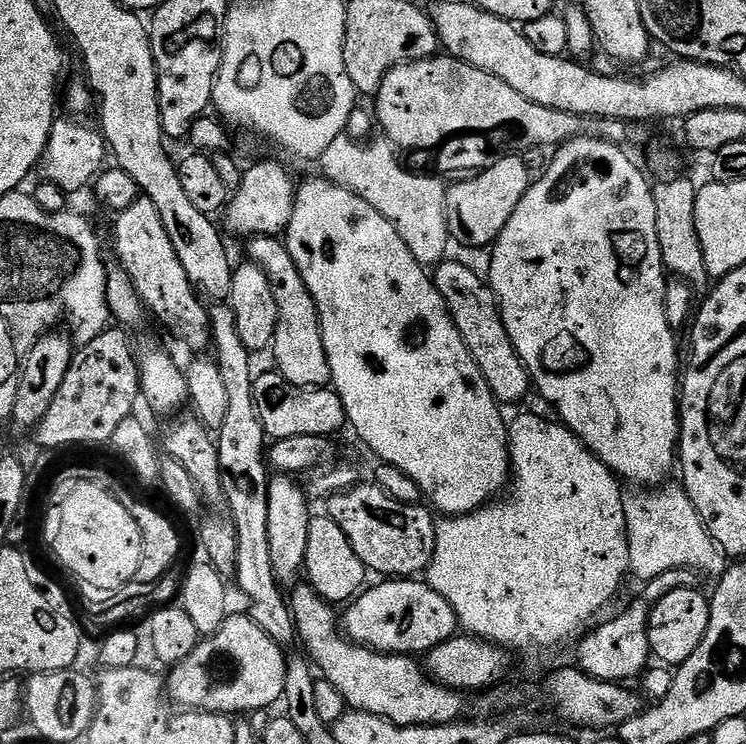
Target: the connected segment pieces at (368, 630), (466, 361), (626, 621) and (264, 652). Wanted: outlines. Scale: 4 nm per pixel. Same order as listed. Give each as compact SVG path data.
M388 578L380 583L384 584L361 591L343 609L342 632L353 644L363 644L375 652L412 656L427 654L434 646L457 635L456 611L450 602L446 602L446 598L442 598L442 594L438 594L438 590L434 590L423 579Z
M325 178L317 179L308 180L304 185L301 183L296 189L296 205L288 223L286 243L290 250L290 258L294 258L294 266L298 266L298 274L302 274L302 282L306 282L306 290L310 290L316 303L320 315L322 342L326 346L326 358L330 362L331 387L342 398L342 406L348 415L350 428L356 431L357 438L377 456L375 459L379 463L394 466L402 470L402 474L410 474L410 478L418 482L421 497L425 501L429 500L427 503L437 513L440 511L441 517L464 516L467 512L483 508L485 504L495 501L510 484L508 424L500 413L501 405L490 390L486 378L482 378L478 362L474 362L470 350L466 350L466 342L462 342L462 334L458 334L458 326L454 326L450 318L446 302L436 289L435 279L430 275L429 269L414 258L414 254L410 252L395 226L358 194L332 184Z
M691 568L682 570L666 570L666 574L658 574L658 578L647 581L644 588L636 596L636 601L625 612L617 614L613 620L605 622L601 628L596 628L576 648L575 667L593 676L595 680L609 682L628 682L641 675L649 667L650 649L648 647L648 616L652 613L652 605L656 604L666 594L676 588L696 588L697 573Z
M230 614L213 636L201 639L194 652L166 676L166 696L193 712L251 714L268 710L284 694L286 654L247 614Z

